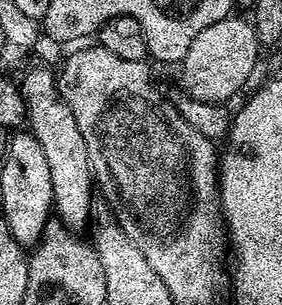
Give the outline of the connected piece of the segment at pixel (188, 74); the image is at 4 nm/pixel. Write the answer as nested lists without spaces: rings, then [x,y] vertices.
[[[237,17],[221,19],[208,29],[204,29],[192,41],[188,53],[180,64],[182,70],[182,88],[185,94],[191,95],[205,103],[225,104],[243,86],[250,82],[250,74],[260,58],[260,44],[254,32],[253,22]]]

